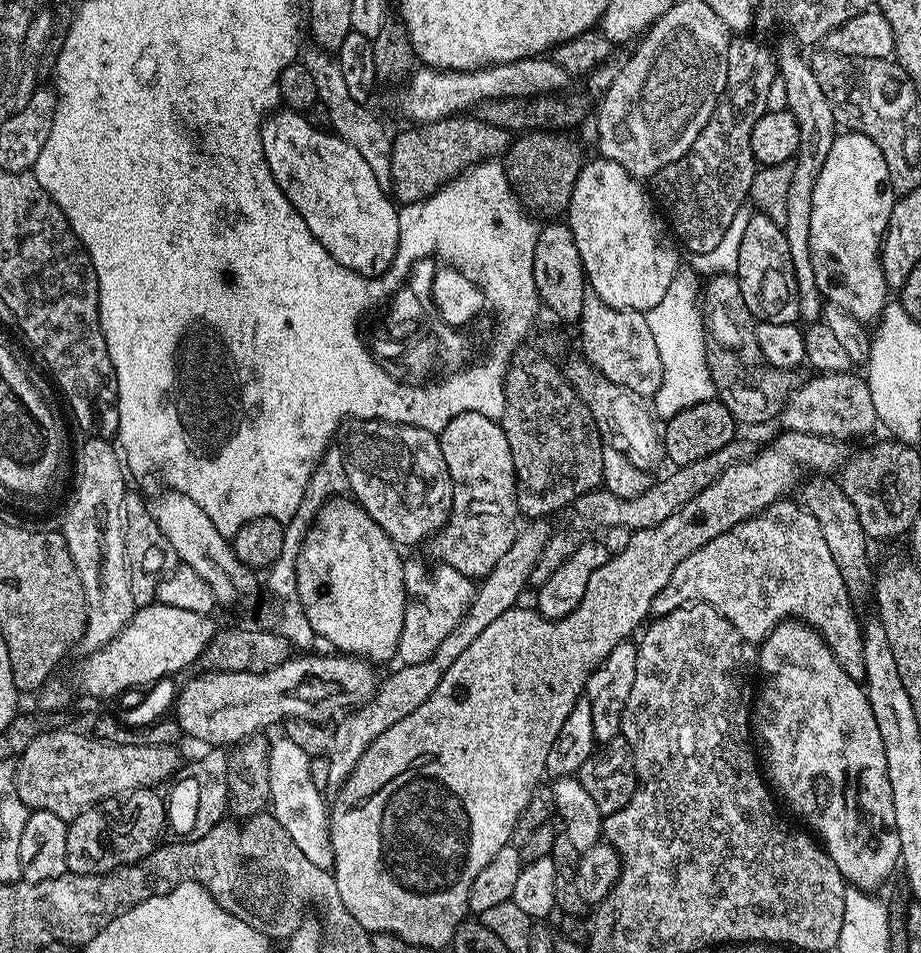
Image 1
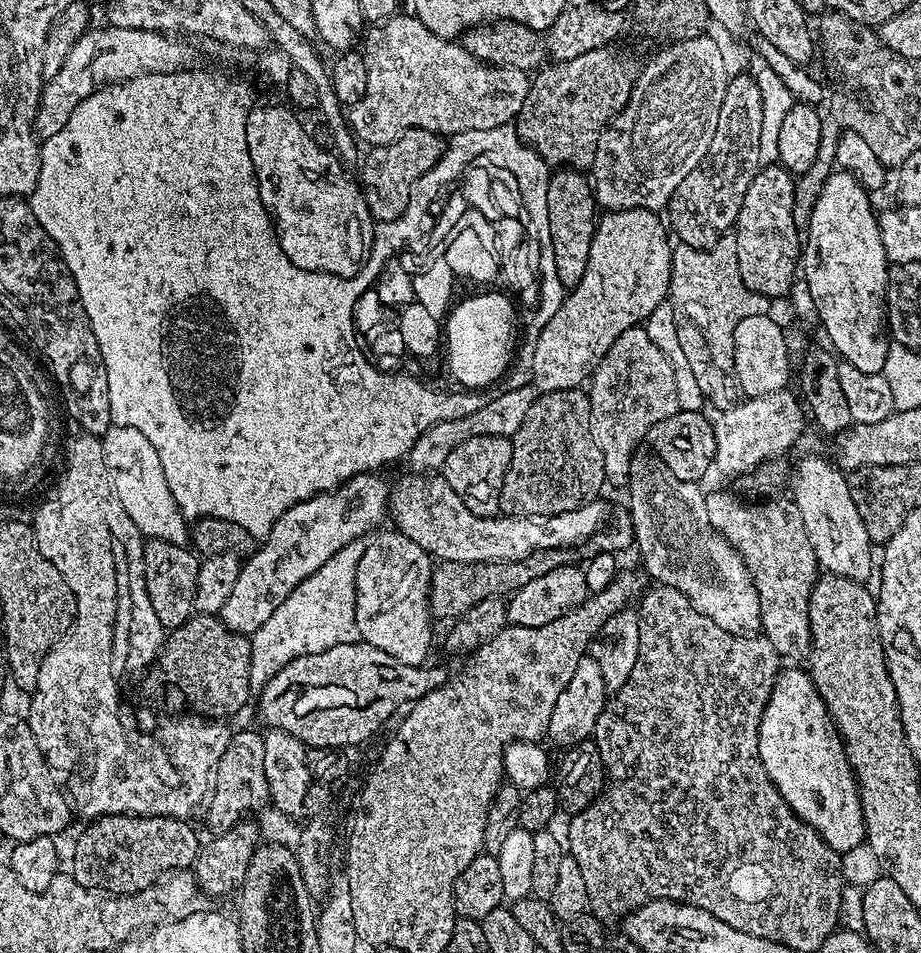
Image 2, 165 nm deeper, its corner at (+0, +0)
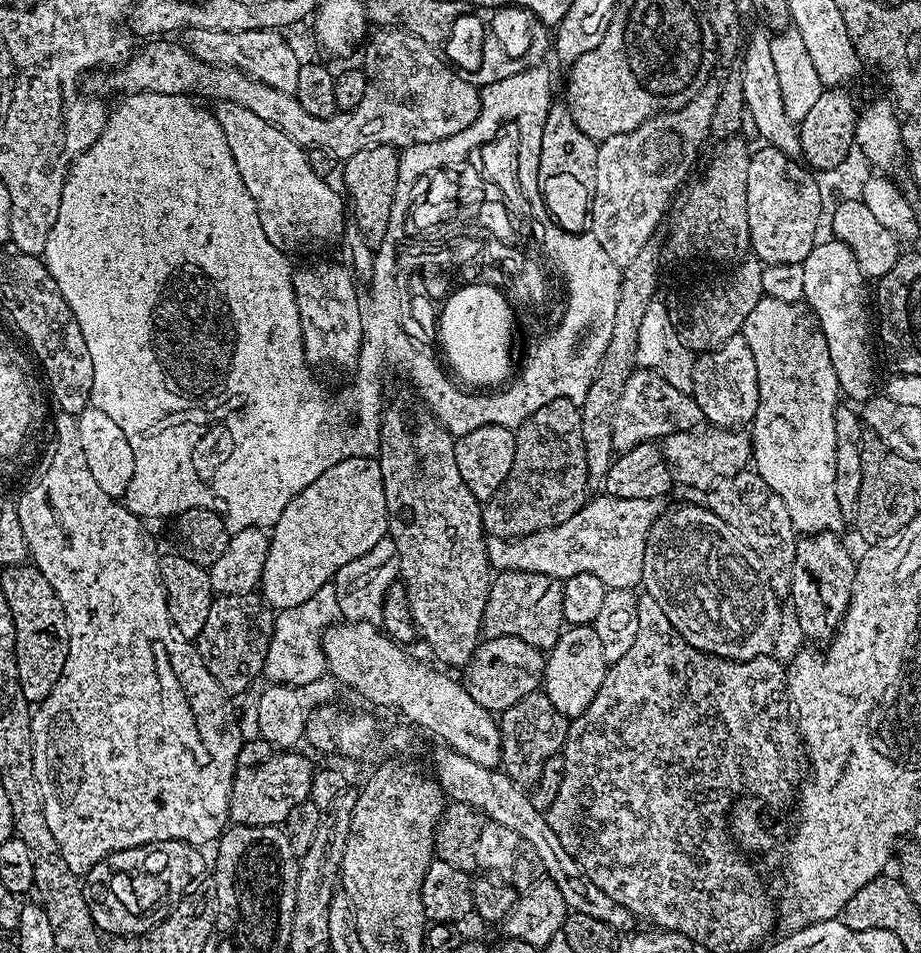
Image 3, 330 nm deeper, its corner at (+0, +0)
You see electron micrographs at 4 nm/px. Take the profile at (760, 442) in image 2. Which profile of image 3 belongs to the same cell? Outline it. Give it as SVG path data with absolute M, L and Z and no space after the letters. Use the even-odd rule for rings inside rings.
M708 426L703 430L675 432L674 434L663 437L662 451L664 453L664 460L667 462L668 467L671 468L677 485L689 484L692 488L707 490L712 485L717 484L721 476L733 476L734 474L745 471L749 467L752 459L752 442L747 431Z

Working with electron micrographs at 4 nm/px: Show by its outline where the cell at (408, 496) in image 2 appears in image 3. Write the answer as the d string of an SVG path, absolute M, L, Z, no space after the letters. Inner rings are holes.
M607 494L589 499L566 522L510 540L487 541L488 563L500 572L537 572L558 581L576 574L594 574L609 588L635 589L643 581L648 531L657 523L660 500L614 498Z

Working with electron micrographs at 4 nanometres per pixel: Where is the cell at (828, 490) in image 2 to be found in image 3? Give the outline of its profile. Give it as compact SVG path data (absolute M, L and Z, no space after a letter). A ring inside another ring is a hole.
M764 296L758 306L746 314L742 334L750 346L750 354L754 354L754 366L758 366L758 410L750 422L754 471L786 502L786 514L790 514L797 533L839 533L846 513L840 508L834 491L834 414L842 393L838 374L834 374L834 362L830 362L826 334L822 334L822 326L807 303L782 302L770 296Z

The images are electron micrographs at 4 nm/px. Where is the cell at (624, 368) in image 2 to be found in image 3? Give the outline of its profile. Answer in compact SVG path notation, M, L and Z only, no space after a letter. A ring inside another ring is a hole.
M637 367L626 379L613 418L613 446L617 453L629 452L634 446L659 441L675 432L691 432L702 424L700 408L689 393L674 390L666 378L650 368Z

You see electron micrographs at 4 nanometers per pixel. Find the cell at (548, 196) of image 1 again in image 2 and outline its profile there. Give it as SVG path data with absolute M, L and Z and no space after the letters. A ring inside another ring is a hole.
M605 46L590 50L589 53L581 54L578 58L549 63L531 77L526 102L522 102L522 110L514 121L516 133L549 166L567 166L577 170L591 169L594 154L598 150L600 134L626 106L636 78L637 73L634 68L632 72L631 58L623 56L616 46Z

